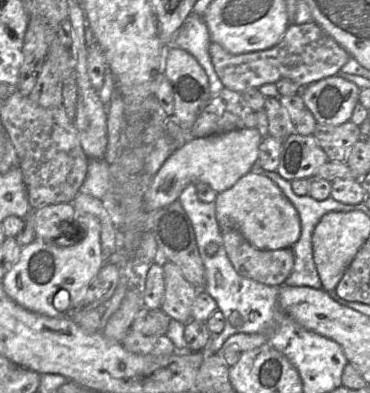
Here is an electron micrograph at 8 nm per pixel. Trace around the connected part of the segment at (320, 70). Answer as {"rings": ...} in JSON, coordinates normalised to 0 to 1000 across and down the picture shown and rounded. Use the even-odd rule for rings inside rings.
{"rings":[[[854,56],[781,61],[759,102],[738,120],[659,137],[624,137],[595,112],[570,104],[565,140],[581,183],[605,224],[657,237],[673,224],[781,201],[816,224],[897,191],[914,191],[949,140]]]}

